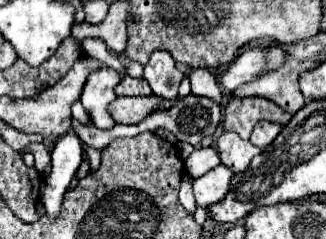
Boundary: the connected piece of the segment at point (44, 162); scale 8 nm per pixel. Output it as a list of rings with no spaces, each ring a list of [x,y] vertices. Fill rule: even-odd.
[[[38,143],[30,145],[26,151],[30,151],[30,153],[36,157],[34,169],[36,169],[42,177],[46,177],[46,175],[50,173],[50,151],[48,151],[44,145],[38,145]]]

